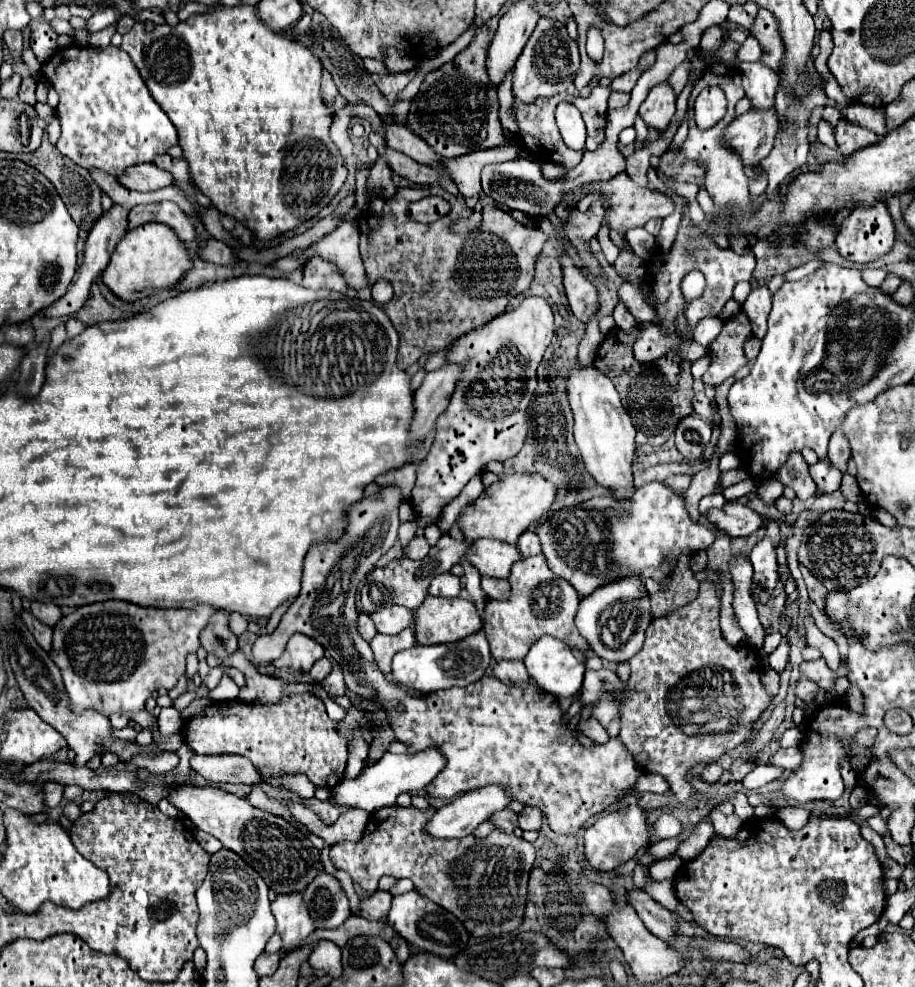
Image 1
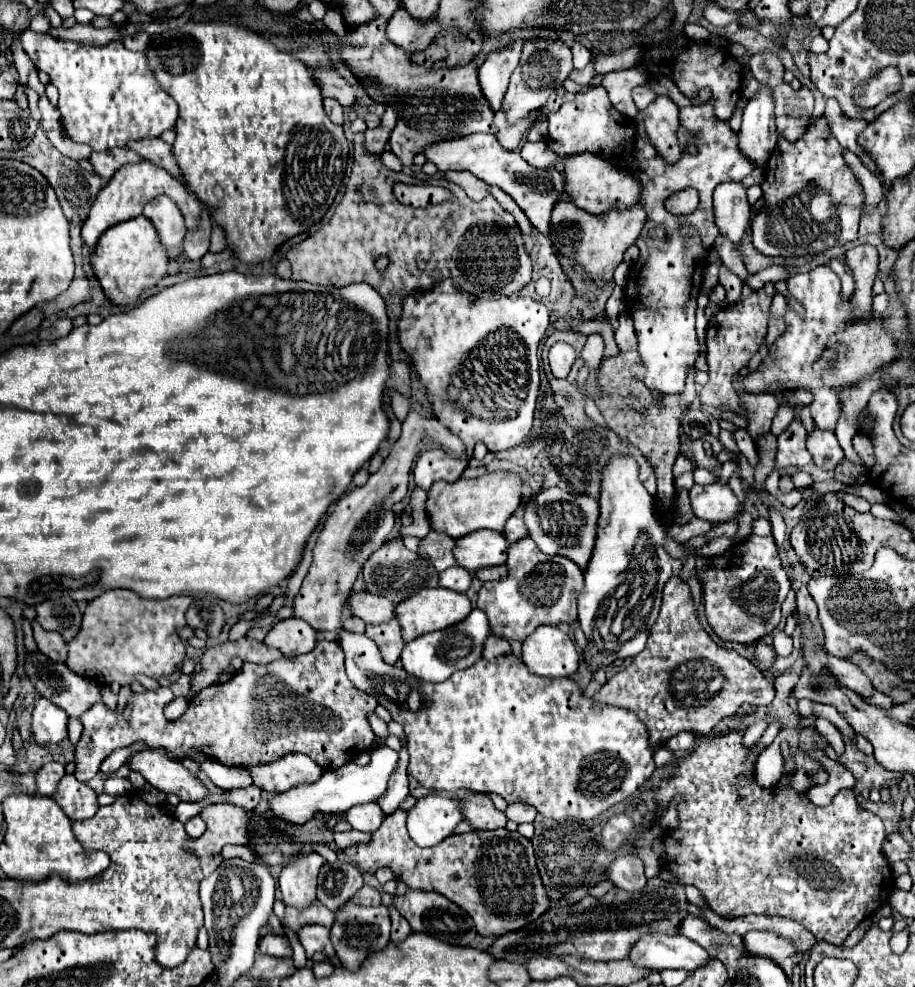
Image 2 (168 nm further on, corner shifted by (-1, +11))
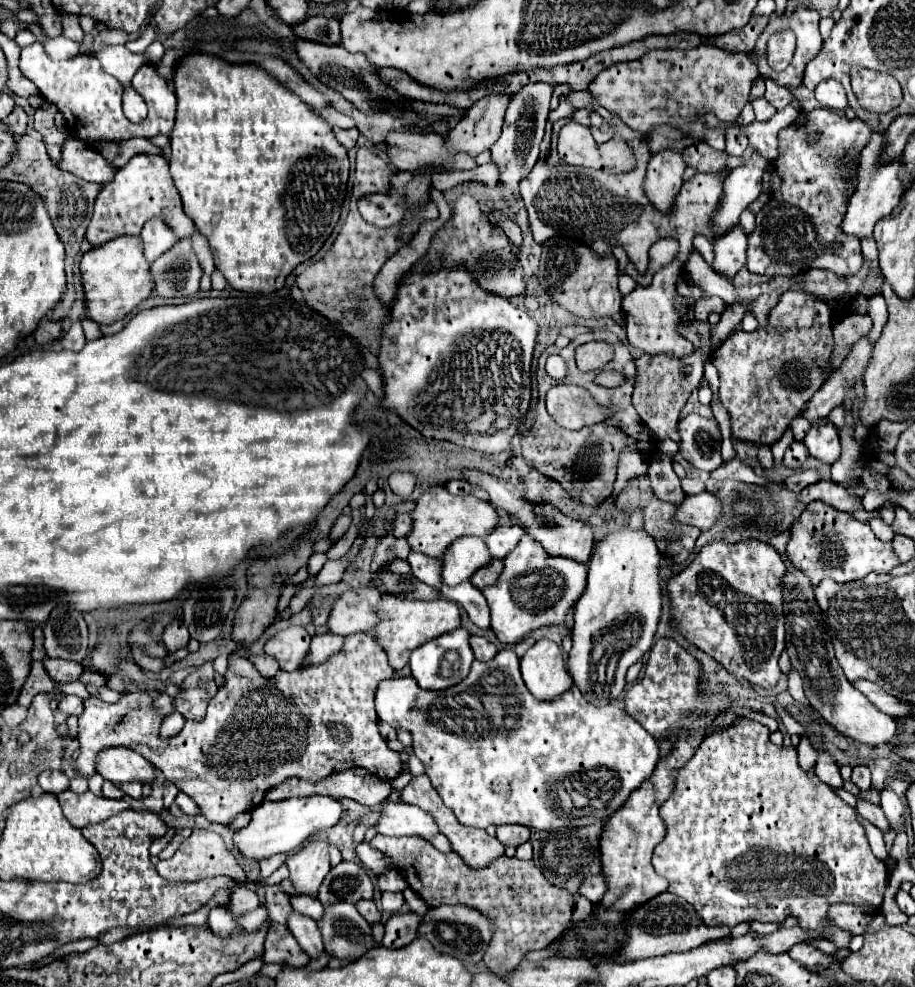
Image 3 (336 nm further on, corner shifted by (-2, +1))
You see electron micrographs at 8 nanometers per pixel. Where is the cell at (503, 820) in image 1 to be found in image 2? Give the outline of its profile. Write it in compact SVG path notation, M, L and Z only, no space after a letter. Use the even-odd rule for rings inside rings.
M466 795L458 801L460 807L464 807L464 821L468 821L474 831L502 829L508 823L506 815L494 807L488 795Z

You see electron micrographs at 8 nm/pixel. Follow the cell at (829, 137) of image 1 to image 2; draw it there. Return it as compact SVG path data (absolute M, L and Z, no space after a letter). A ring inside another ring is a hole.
M844 151L844 159L848 161L848 165L852 167L852 171L856 173L856 177L860 177L860 183L862 183L862 187L864 187L864 193L866 193L866 213L872 213L878 205L880 205L880 201L882 201L882 189L880 189L880 181L878 181L878 177L876 175L872 175L862 163L860 163L860 159L854 155L854 153L850 153L850 151Z

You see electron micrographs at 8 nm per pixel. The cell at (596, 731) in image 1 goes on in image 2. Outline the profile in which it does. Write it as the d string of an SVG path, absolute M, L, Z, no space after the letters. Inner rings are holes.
M670 577L664 587L662 609L646 649L594 695L598 703L634 711L648 727L654 747L662 747L680 731L708 735L722 717L734 715L742 703L768 705L772 699L774 685L748 659L716 645L702 629L694 613L690 589L678 577Z

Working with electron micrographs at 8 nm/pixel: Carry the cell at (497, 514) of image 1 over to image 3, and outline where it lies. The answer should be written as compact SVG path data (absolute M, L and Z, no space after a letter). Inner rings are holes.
M431 487L417 499L417 507L411 511L413 517L413 529L407 535L407 541L411 545L411 551L425 553L429 557L443 557L447 547L459 539L459 537L479 537L487 539L493 529L499 523L497 509L483 499L477 499L473 495L451 495L445 487Z

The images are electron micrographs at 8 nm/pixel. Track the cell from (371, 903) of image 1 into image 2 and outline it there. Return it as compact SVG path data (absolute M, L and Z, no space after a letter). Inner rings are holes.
M364 885L364 887L352 897L352 901L354 901L356 905L380 905L380 893L378 893L374 887Z

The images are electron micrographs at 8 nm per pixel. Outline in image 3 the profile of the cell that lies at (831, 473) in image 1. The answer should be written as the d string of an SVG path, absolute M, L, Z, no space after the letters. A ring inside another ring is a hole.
M821 423L821 425L811 427L807 431L803 443L809 449L809 455L819 459L821 463L833 465L841 457L839 435L837 435L837 429L831 423L827 423L827 425Z

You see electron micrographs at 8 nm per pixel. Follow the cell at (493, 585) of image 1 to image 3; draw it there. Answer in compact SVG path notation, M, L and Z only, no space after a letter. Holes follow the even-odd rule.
M493 559L493 563L489 567L481 567L481 571L477 571L477 575L473 575L471 583L477 589L485 589L489 585L495 585L495 581L499 579L501 573L503 573L503 561L501 559Z

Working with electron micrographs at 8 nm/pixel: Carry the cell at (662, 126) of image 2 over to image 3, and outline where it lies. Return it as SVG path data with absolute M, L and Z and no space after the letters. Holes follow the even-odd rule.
M669 147L651 155L645 177L645 193L649 195L651 203L655 203L655 207L665 211L665 207L673 203L677 191L683 185L685 169L687 163L679 149Z

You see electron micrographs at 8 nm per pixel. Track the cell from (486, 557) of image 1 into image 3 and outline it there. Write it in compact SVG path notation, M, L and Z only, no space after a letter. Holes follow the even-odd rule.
M457 539L443 557L443 583L459 585L469 581L475 571L493 561L483 539Z

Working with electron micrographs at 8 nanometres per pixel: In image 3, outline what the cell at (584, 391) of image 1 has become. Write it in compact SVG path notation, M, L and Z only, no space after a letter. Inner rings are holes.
M617 527L595 547L589 561L587 589L575 605L569 673L589 703L605 705L619 697L627 669L651 649L661 617L661 559L655 539L645 529Z

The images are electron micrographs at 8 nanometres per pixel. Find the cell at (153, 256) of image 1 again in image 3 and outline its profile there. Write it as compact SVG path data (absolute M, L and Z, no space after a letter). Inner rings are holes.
M117 237L97 249L91 249L81 259L81 277L87 299L87 317L99 325L111 325L125 319L141 301L153 291L151 267L143 255L143 241L139 237Z

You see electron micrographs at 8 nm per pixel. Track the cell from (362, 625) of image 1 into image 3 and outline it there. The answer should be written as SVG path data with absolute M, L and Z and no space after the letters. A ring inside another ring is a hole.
M323 633L323 635L315 635L311 641L311 649L303 661L305 663L321 663L325 659L329 659L329 655L335 655L347 637L341 635L331 635L331 633Z

